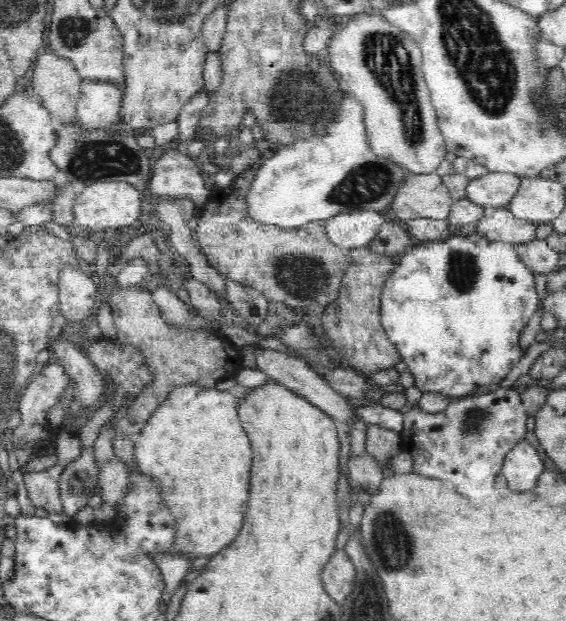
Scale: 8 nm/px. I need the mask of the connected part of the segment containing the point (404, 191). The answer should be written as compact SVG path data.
M435 171L406 178L395 199L390 210L402 224L406 220L422 217L446 220L454 202Z

